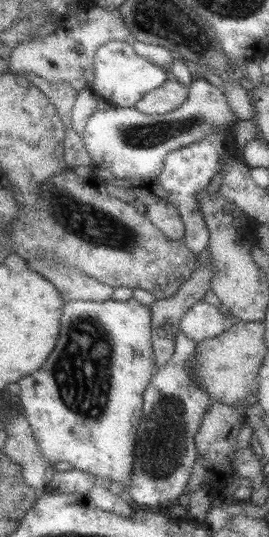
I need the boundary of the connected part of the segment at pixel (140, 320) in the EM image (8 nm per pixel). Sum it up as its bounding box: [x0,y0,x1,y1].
[19,298,155,494]

